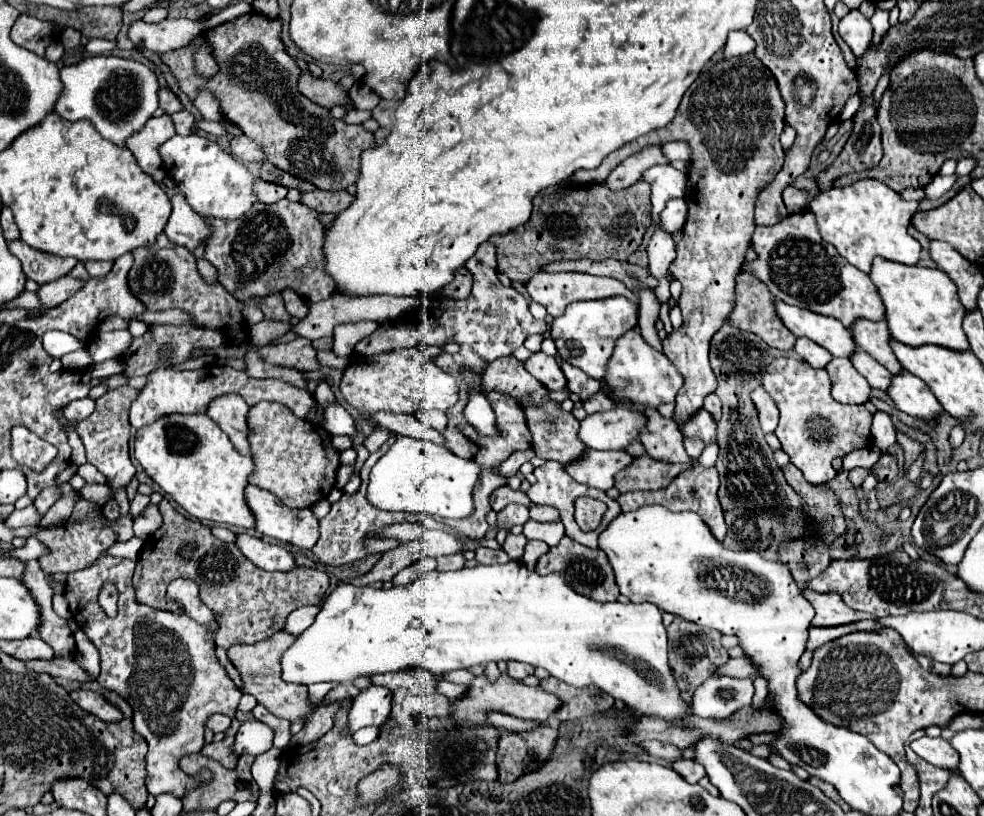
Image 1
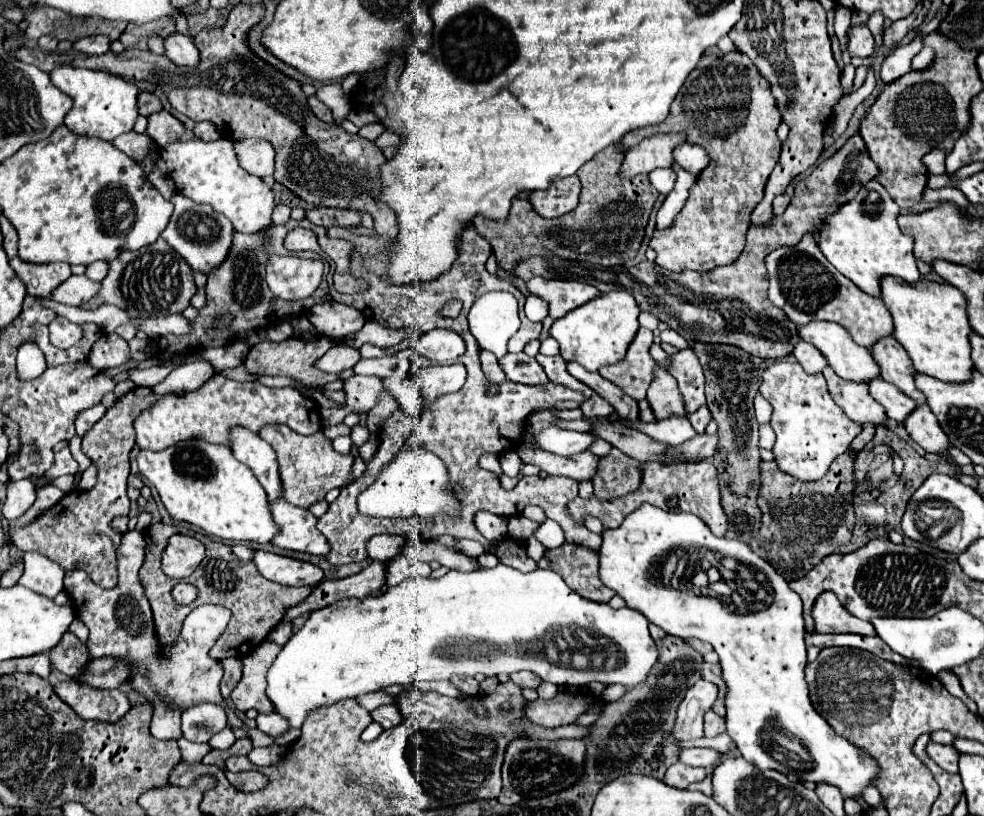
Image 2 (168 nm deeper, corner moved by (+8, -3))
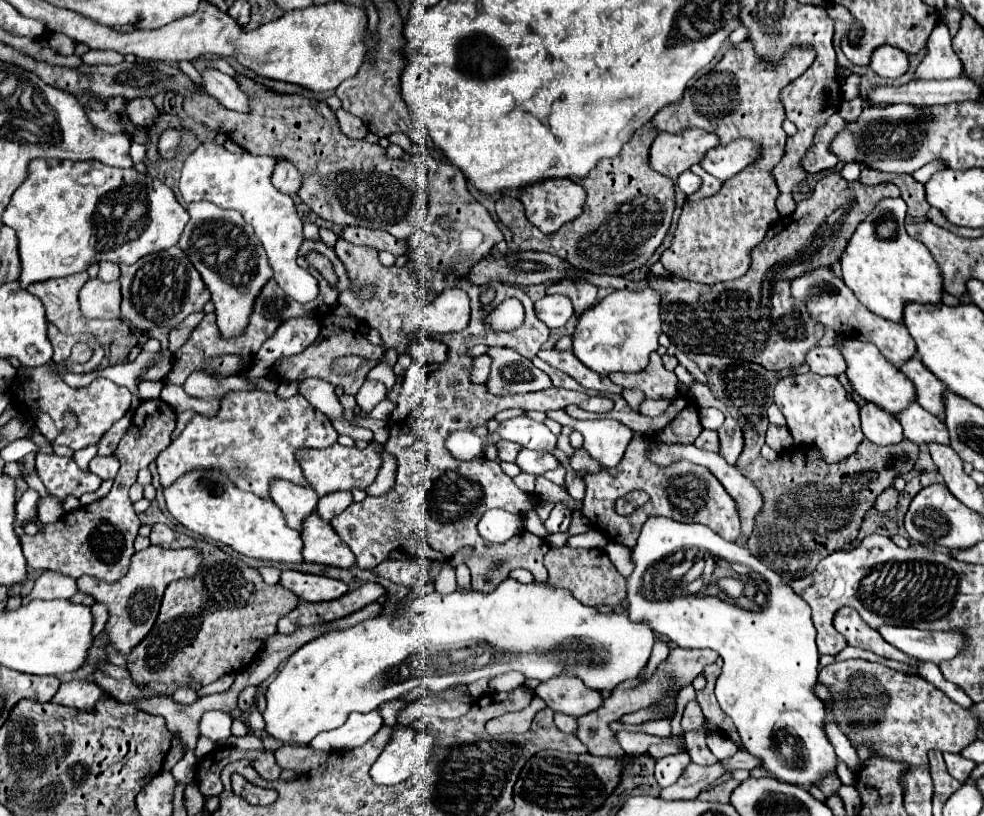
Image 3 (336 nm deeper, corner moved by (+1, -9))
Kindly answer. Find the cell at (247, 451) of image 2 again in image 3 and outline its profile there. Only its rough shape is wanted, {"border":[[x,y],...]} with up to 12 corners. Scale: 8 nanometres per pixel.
{"border":[[272,481],[272,501],[288,527],[300,531],[302,519],[316,511],[310,487]]}

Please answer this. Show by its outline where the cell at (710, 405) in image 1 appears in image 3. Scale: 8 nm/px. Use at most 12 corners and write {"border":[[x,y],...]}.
{"border":[[708,429],[698,435],[694,445],[718,453],[718,433]]}

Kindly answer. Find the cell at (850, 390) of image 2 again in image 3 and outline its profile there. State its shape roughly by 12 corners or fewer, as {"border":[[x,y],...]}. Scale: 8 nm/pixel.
{"border":[[870,401],[860,407],[866,439],[894,445],[904,437],[902,425]]}

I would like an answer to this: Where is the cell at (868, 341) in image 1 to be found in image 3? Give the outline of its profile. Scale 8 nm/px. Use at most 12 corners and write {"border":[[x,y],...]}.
{"border":[[920,359],[898,367],[916,389],[916,401],[930,413],[942,415],[938,381]]}

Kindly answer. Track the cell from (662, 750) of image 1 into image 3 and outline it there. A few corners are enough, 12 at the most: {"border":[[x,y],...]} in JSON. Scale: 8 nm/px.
{"border":[[738,751],[722,759],[726,771],[754,769],[760,765],[750,753]]}

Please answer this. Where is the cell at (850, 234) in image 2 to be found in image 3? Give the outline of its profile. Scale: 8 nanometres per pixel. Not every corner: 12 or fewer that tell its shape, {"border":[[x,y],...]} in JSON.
{"border":[[900,197],[876,203],[842,257],[872,313],[940,303],[942,277],[904,229]]}

